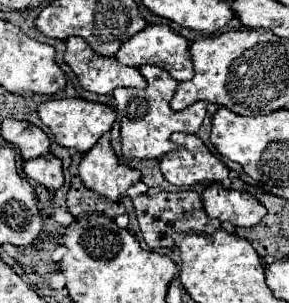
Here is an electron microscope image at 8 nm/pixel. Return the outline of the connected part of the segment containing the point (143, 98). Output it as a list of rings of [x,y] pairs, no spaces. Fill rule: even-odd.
[[[142,65],[140,73],[146,77],[148,87],[146,89],[130,89],[130,87],[118,87],[114,89],[114,103],[116,113],[120,117],[120,137],[122,137],[122,155],[126,159],[138,157],[138,159],[160,159],[166,155],[174,143],[170,141],[170,135],[176,131],[182,133],[196,133],[202,125],[202,119],[206,115],[206,103],[198,101],[184,111],[172,111],[170,99],[176,91],[178,81],[170,77],[168,71],[154,67],[154,65]]]

